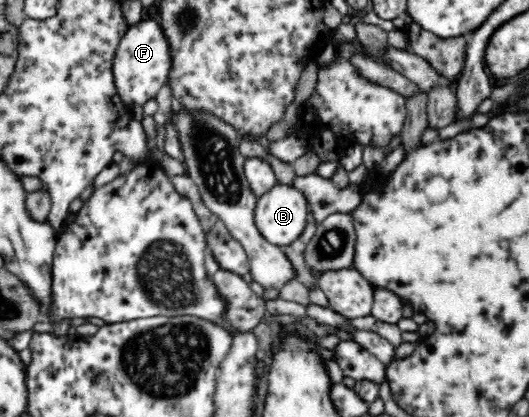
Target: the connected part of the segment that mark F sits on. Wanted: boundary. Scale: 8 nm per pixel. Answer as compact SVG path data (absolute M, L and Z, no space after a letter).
M151 19L142 20L136 25L129 26L125 36L120 40L112 66L114 84L118 90L120 101L125 107L143 105L154 99L162 86L166 84L172 61L168 40L162 34L160 23Z

